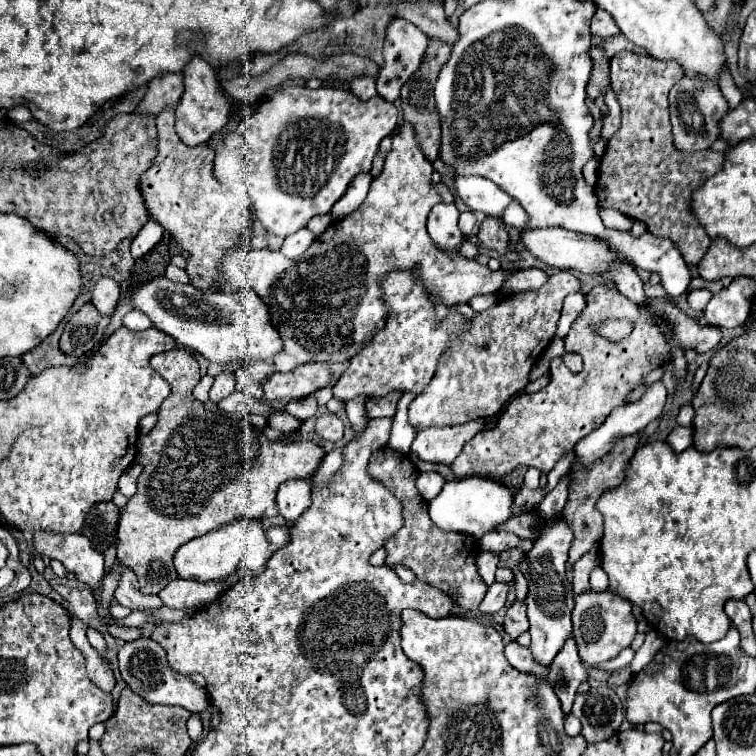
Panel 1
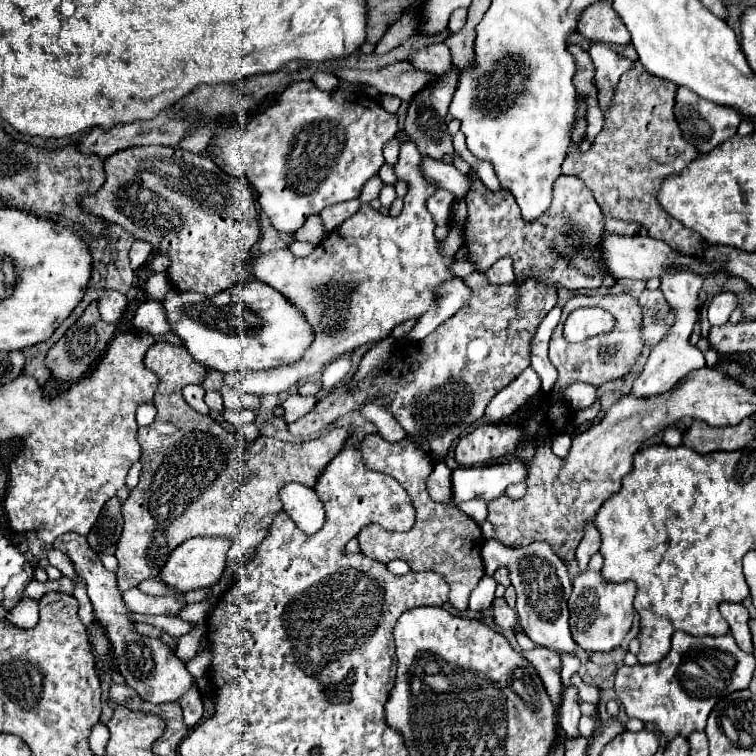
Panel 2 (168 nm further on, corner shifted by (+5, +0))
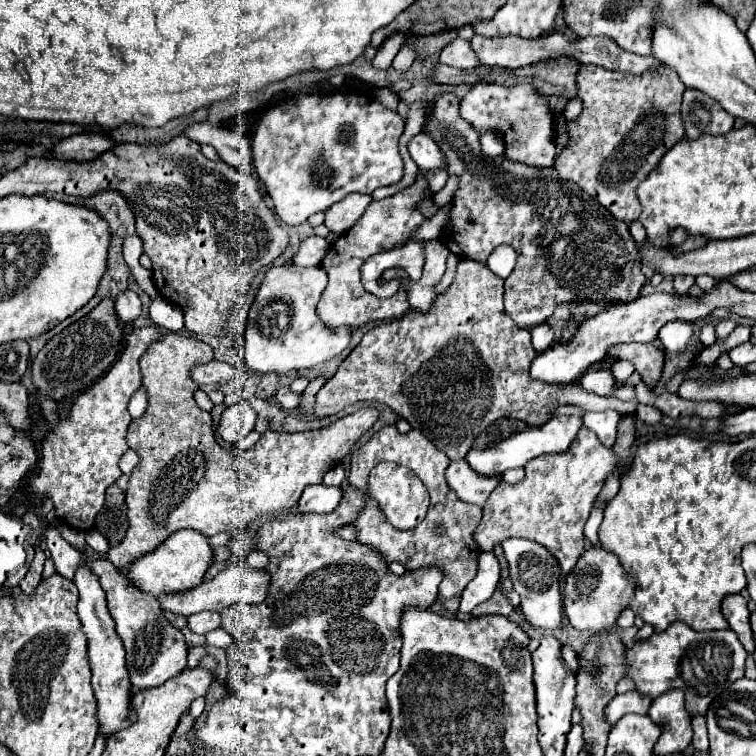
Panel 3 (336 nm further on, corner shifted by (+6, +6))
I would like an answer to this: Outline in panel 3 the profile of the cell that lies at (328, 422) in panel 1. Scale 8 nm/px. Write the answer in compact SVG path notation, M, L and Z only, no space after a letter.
M461 259L457 263L457 273L455 273L451 287L443 295L437 297L437 301L433 303L433 309L429 309L427 313L409 311L401 319L379 325L371 329L369 333L365 333L361 343L351 351L351 355L339 365L337 373L317 393L315 415L329 417L359 401L387 403L391 405L395 413L405 417L413 427L419 427L429 439L433 439L437 449L445 451L449 459L465 459L465 453L471 451L475 439L483 431L487 431L497 419L509 417L509 419L521 419L529 425L543 425L545 421L551 419L551 413L559 405L577 405L583 411L615 409L617 413L623 415L623 413L633 413L637 405L641 403L641 405L653 405L663 415L669 415L669 417L699 415L703 419L723 417L723 415L731 415L731 413L745 409L739 405L729 407L715 399L713 401L687 401L679 397L677 393L655 395L641 383L635 387L633 401L621 401L617 397L601 397L601 395L585 391L579 383L549 385L545 381L533 381L529 377L529 365L533 357L537 357L537 351L531 345L531 333L527 329L517 329L517 325L513 325L513 319L505 313L503 279L493 275L485 263Z

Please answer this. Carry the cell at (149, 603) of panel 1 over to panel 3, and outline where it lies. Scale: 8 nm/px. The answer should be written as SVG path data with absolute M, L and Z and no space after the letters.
M235 563L235 565L221 569L211 581L201 583L195 589L189 589L185 593L161 595L159 603L161 603L161 609L181 613L181 615L193 615L193 613L199 613L205 609L223 611L225 607L229 607L233 603L261 603L267 597L269 581L271 581L271 577L263 569L251 569L251 567L245 567L243 563Z

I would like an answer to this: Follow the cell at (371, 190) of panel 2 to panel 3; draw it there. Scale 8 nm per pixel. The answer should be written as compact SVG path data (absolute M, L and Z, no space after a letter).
M349 195L347 199L339 201L337 205L331 205L325 211L325 225L333 231L333 233L347 233L363 215L363 211L367 209L367 205L371 203L371 197L367 195Z

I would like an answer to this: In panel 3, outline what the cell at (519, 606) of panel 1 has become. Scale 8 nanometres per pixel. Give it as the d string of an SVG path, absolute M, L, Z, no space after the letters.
M495 593L491 599L487 599L485 603L477 605L471 615L473 617L481 617L481 615L491 615L491 613L497 613L497 615L505 615L509 617L513 613L513 605L509 603L509 599L503 595L503 593Z

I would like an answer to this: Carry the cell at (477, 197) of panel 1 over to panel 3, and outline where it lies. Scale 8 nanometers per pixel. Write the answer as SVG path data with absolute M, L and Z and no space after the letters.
M421 131L419 135L415 135L409 141L407 151L413 157L413 161L419 165L421 171L425 171L425 169L445 169L445 159L443 159L439 145L425 131Z

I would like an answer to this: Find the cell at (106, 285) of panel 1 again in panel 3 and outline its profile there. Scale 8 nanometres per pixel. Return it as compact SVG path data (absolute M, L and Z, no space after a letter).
M125 291L121 293L117 299L115 299L115 309L117 309L117 317L123 321L123 323L133 323L143 307L141 307L141 299L137 297L137 293L133 291Z

